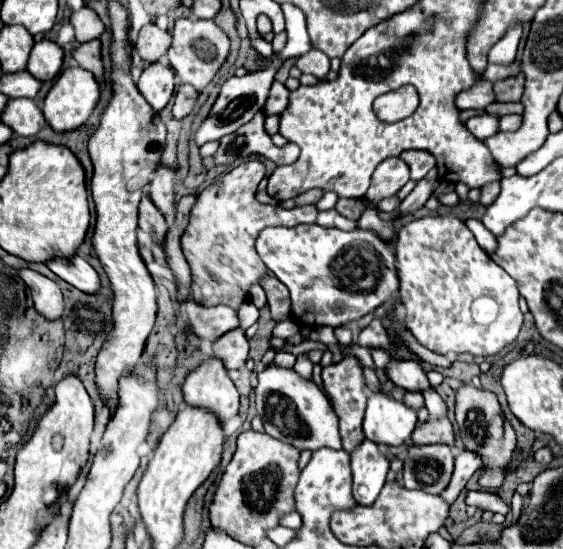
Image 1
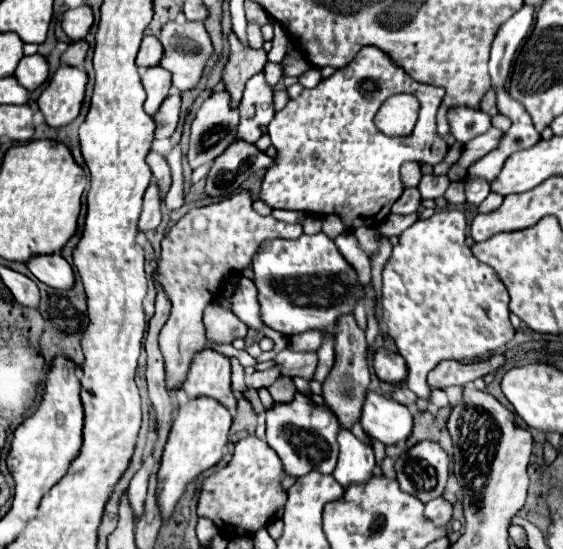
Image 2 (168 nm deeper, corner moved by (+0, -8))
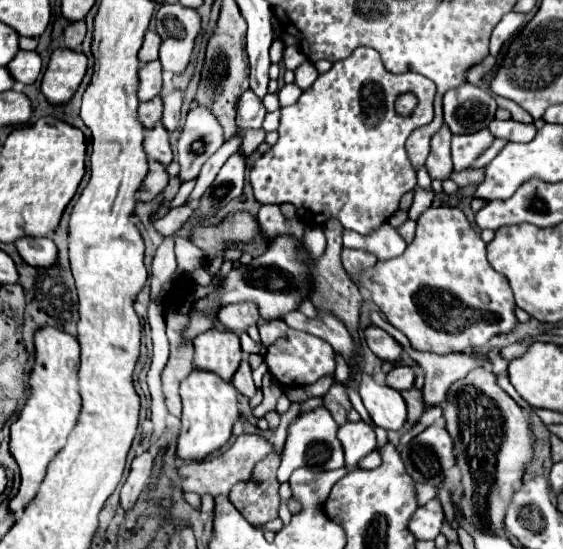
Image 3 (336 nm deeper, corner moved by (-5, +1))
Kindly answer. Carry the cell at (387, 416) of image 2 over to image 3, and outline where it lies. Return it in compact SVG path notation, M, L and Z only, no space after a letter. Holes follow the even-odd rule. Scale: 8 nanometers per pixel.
M362 373L358 393L364 401L366 411L378 427L392 431L402 429L406 423L406 403L400 391L388 385L378 385L368 373Z

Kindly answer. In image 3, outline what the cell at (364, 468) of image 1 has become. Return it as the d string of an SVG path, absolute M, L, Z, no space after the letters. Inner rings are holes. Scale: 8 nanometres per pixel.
M344 423L338 429L338 439L344 445L346 467L356 467L356 463L376 449L376 435L368 423Z

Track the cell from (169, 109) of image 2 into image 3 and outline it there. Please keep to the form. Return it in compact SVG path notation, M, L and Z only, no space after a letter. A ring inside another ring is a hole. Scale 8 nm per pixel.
M154 97L146 103L140 103L138 105L138 119L146 129L150 129L156 121L160 121L162 119L162 99Z

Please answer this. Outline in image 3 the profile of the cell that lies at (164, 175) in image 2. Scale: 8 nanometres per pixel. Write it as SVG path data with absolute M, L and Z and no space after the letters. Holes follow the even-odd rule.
M156 123L156 127L148 129L148 133L144 137L144 151L146 151L148 159L156 159L162 165L168 165L172 161L168 131L164 129L162 123Z

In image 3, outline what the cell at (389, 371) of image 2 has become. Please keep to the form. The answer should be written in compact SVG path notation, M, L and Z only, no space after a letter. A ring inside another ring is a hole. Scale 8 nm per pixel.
M370 325L366 331L364 331L364 337L366 337L366 343L368 347L382 359L382 361L400 361L400 355L402 355L402 347L400 343L388 335L384 329L376 327L376 325Z

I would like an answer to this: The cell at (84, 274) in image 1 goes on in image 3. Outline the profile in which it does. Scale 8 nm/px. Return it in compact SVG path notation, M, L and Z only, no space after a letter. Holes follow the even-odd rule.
M22 237L14 245L20 257L32 267L50 267L56 263L56 245L46 237Z

